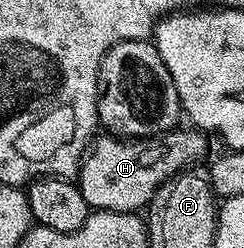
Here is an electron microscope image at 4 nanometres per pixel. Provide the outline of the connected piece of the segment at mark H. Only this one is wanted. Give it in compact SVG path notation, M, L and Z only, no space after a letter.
M176 128L171 133L159 134L156 138L121 138L109 133L96 137L84 157L83 165L79 168L77 179L77 185L85 196L88 207L92 211L112 210L126 214L142 211L162 182L169 180L181 170L194 167L206 156L208 135L194 128L183 129Z

